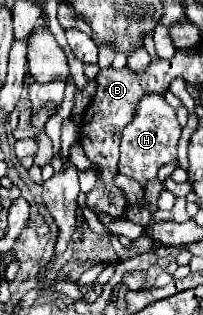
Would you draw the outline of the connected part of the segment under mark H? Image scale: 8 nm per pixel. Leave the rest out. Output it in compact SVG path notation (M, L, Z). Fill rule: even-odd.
M151 92L141 96L135 108L133 120L123 128L121 132L121 160L119 160L119 172L127 178L139 182L143 188L147 188L149 182L157 178L157 170L165 164L171 164L177 160L177 142L181 138L181 124L177 122L175 108L171 108L163 94Z

